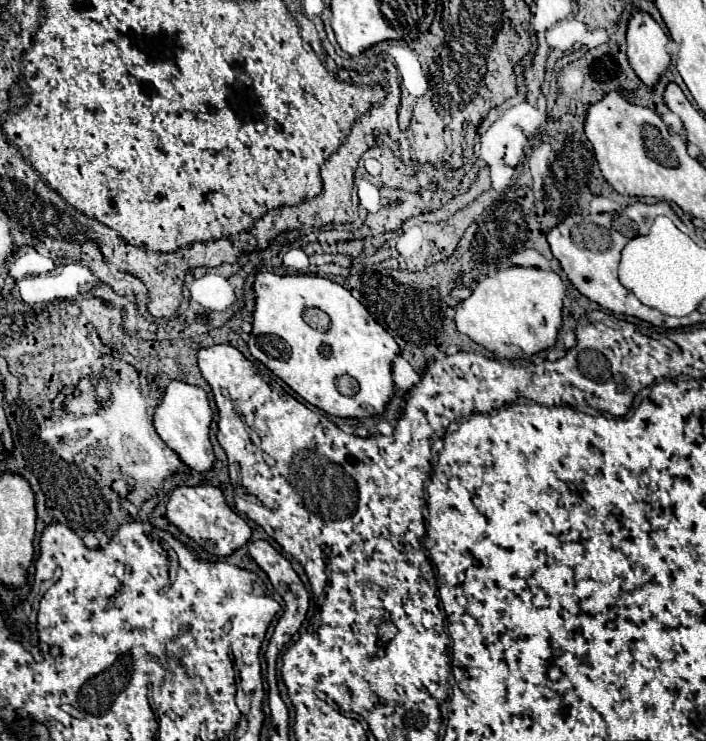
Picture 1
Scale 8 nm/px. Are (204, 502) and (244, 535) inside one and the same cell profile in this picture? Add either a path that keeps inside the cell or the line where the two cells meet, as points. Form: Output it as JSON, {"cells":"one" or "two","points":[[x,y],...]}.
{"cells":"one","points":[[205,509],[217,509],[224,521]]}

